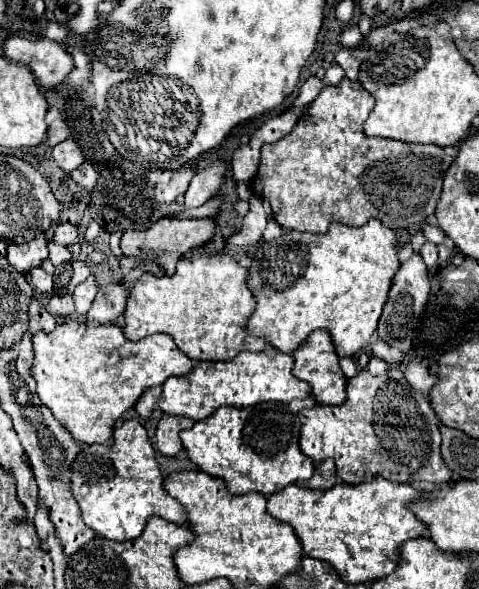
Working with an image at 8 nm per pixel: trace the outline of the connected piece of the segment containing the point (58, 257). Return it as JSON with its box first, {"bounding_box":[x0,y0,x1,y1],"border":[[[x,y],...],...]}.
{"bounding_box":[49,243,71,265],"border":[[[49,243],[49,259],[53,261],[53,265],[61,265],[67,263],[71,259],[71,251],[59,243]]]}

